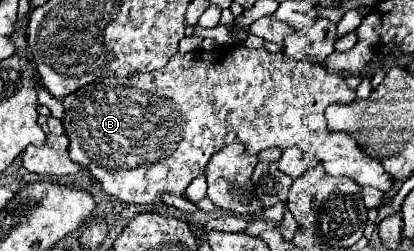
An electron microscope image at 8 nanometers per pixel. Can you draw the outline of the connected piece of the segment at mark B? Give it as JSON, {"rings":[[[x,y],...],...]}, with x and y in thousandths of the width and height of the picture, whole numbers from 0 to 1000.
{"rings":[[[572,171],[572,187],[539,179],[519,203],[428,203],[403,259],[379,283],[316,291],[312,307],[258,307],[205,339],[196,371],[191,355],[167,371],[147,394],[147,410],[157,426],[152,506],[167,546],[167,633],[191,649],[200,673],[215,673],[220,705],[249,737],[249,761],[297,809],[394,817],[394,769],[442,785],[452,737],[471,705],[490,697],[510,618],[553,570],[582,570],[592,578],[592,602],[611,618],[645,586],[684,602],[717,578],[732,602],[761,610],[795,697],[833,697],[867,737],[940,761],[949,713],[925,681],[920,649],[877,610],[838,530],[790,514],[790,418],[843,418],[853,394],[857,363],[833,339],[819,291],[800,291],[775,259],[751,259],[737,283],[722,275],[717,243],[688,235],[684,211],[645,211],[635,187],[606,195]]]}

